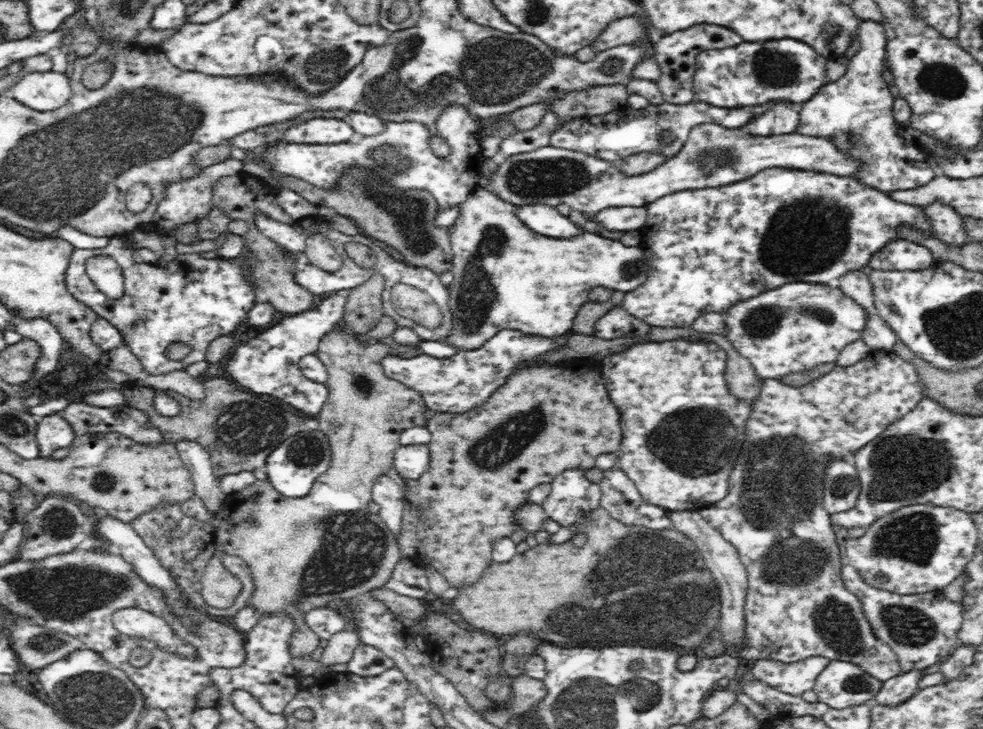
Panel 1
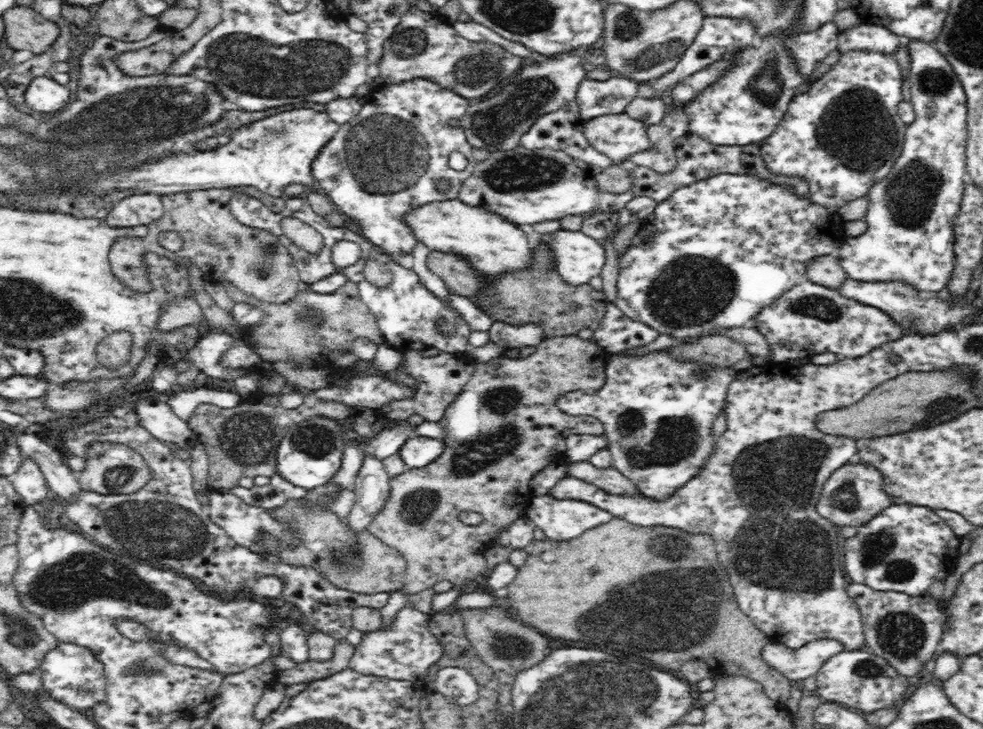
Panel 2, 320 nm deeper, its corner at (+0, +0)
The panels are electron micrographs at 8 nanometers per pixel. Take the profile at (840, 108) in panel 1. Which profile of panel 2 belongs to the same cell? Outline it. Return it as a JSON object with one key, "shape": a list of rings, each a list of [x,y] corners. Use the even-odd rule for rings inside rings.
{"shape":[[[868,51],[842,53],[828,72],[809,84],[807,92],[791,99],[780,124],[768,136],[768,140],[758,143],[764,165],[776,176],[806,179],[810,203],[826,208],[828,213],[836,212],[851,200],[866,196],[874,182],[888,176],[904,142],[907,124],[897,113],[903,101],[902,79],[902,71],[894,55]]]}

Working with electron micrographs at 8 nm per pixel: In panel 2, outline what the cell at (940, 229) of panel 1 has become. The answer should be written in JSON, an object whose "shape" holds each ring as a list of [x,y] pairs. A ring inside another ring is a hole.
{"shape":[[[912,41],[909,44],[912,58],[909,83],[911,103],[916,118],[907,125],[904,142],[895,166],[886,178],[874,182],[866,192],[868,208],[863,220],[867,224],[864,233],[846,237],[836,250],[838,263],[847,278],[860,282],[900,281],[910,287],[934,295],[946,287],[954,268],[954,220],[960,210],[960,198],[967,178],[966,167],[966,93],[952,65],[930,42]]]}

